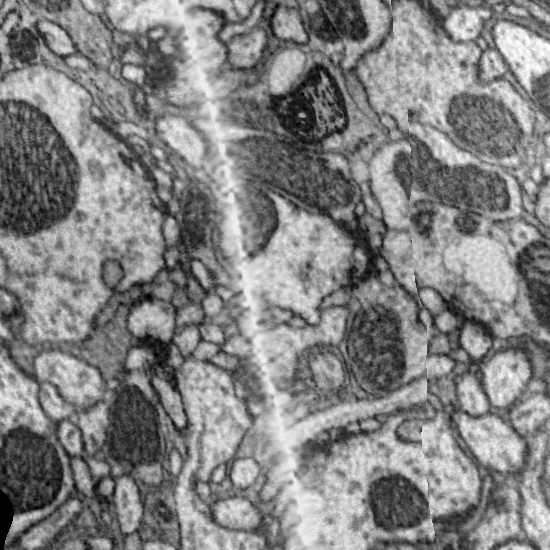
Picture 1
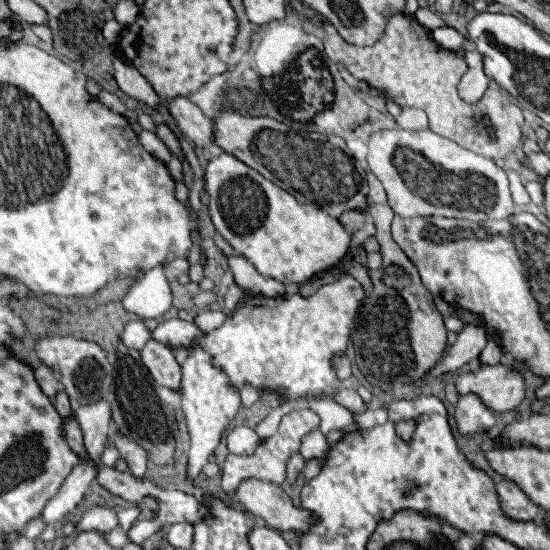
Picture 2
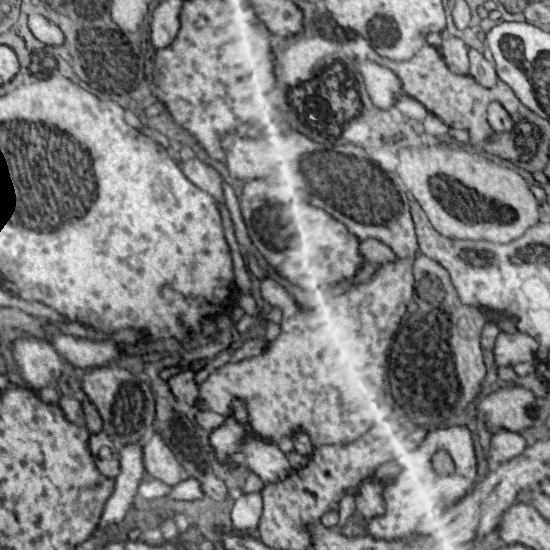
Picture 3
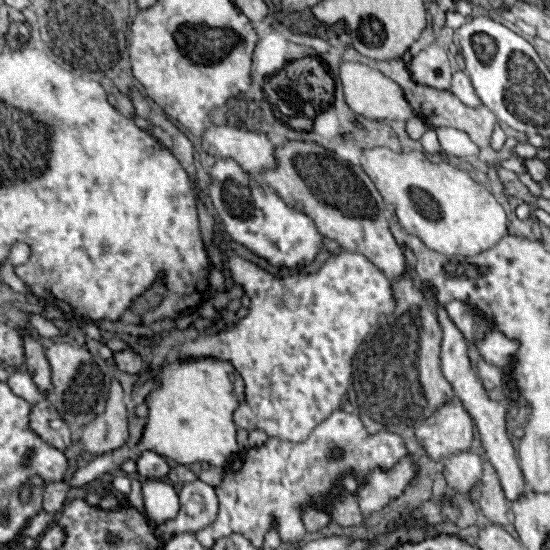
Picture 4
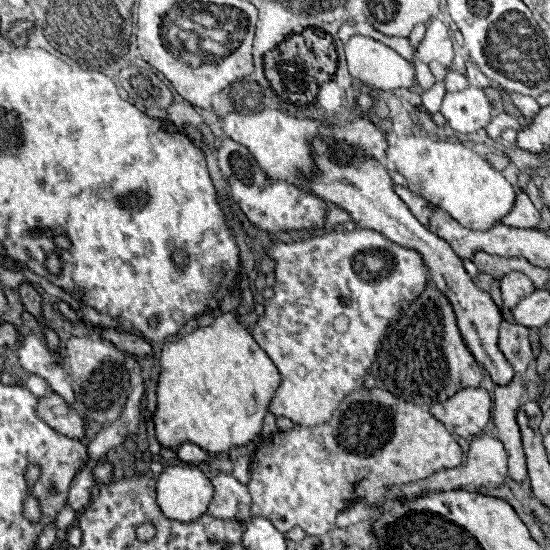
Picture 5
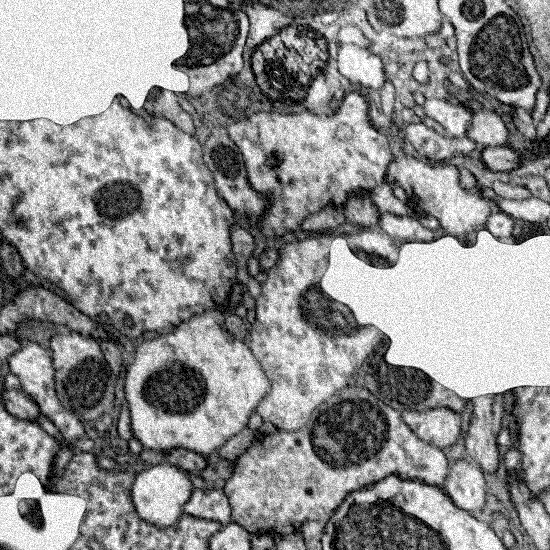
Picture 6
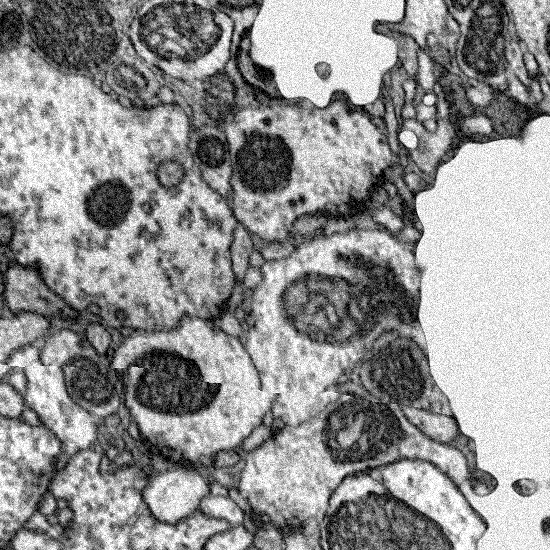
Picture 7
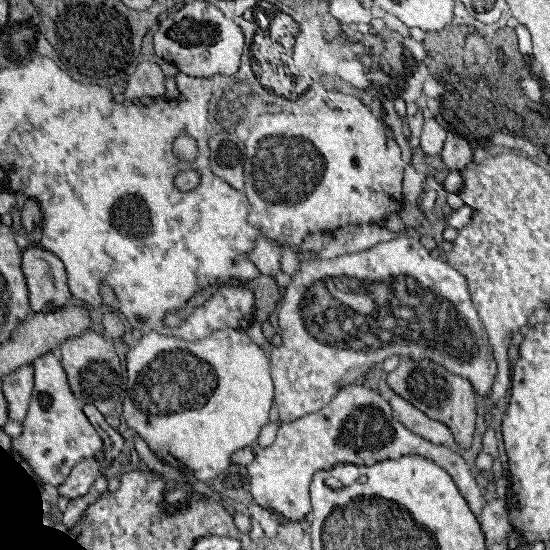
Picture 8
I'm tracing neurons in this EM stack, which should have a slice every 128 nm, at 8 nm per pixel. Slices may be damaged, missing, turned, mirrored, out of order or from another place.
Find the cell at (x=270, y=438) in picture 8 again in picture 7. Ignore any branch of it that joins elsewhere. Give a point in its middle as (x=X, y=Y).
(x=258, y=438)

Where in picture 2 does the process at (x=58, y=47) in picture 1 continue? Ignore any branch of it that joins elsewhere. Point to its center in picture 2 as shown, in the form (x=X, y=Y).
(x=35, y=15)

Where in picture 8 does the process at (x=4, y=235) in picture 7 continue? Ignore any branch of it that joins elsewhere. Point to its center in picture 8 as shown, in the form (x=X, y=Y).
(x=31, y=217)

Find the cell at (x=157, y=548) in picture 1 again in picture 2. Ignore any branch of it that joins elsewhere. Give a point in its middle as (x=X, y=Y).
(x=179, y=536)

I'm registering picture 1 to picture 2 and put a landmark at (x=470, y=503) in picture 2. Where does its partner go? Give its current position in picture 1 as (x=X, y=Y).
(x=460, y=500)

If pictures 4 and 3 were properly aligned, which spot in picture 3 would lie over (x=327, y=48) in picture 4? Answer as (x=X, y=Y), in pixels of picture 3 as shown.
(x=347, y=47)

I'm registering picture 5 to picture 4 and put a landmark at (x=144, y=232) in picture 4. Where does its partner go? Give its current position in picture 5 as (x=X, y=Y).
(x=157, y=222)

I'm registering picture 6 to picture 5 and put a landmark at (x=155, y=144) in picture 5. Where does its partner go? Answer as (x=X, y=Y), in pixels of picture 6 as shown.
(x=146, y=144)

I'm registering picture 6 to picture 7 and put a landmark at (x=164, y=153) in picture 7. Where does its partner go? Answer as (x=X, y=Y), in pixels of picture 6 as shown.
(x=173, y=154)

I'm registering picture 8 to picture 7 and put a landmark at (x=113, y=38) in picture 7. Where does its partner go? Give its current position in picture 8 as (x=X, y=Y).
(x=133, y=45)

